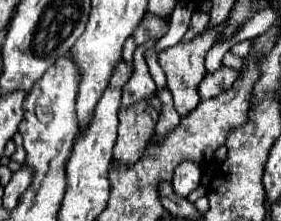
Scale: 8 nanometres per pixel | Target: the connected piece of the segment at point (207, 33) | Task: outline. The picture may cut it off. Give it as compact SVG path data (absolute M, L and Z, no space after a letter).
M223 20L221 24L217 24L217 26L209 28L209 30L203 30L191 42L185 42L185 44L179 42L179 44L159 52L157 60L159 60L159 64L161 64L161 68L163 68L165 76L167 76L167 88L173 94L175 110L179 112L179 116L187 116L199 104L201 98L197 94L197 86L203 80L203 76L205 76L205 56L213 48L213 44L217 42L217 38L225 30L225 26L227 26L227 20Z

